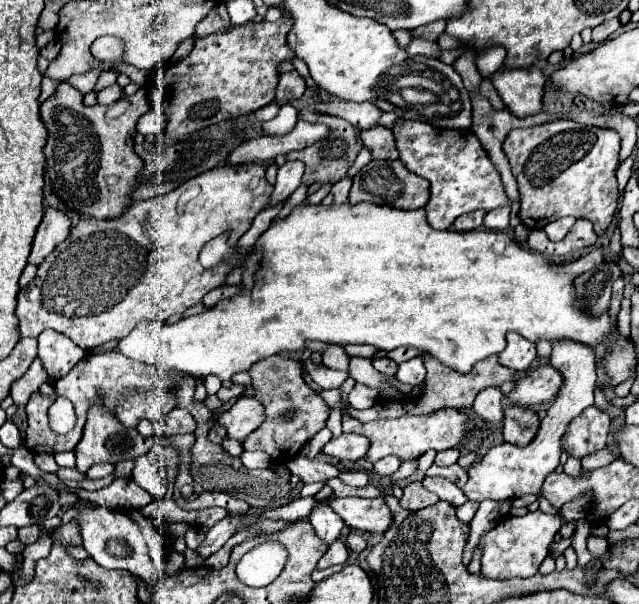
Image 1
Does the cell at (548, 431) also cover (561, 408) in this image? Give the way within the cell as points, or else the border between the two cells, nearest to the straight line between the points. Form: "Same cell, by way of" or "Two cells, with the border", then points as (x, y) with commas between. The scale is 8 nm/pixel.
Same cell, by way of (557, 420)

